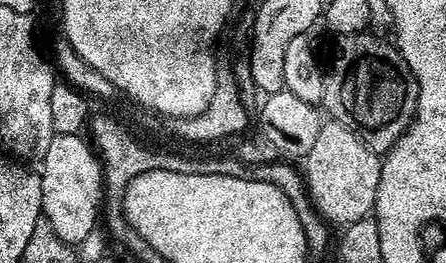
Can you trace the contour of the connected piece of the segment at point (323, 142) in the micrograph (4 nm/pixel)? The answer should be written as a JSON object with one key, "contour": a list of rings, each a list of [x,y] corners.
{"contour":[[[328,119],[321,126],[309,154],[302,157],[301,175],[307,185],[307,195],[320,216],[332,225],[346,226],[368,219],[374,213],[382,165],[380,153],[374,152],[356,132]]]}

